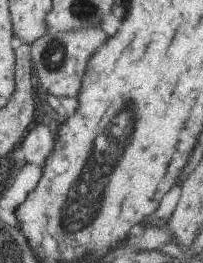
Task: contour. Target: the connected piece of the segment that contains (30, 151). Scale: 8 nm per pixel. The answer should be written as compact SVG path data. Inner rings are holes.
M33 122L19 144L25 163L35 163L41 167L43 159L53 147L53 135L49 133L49 129L44 124Z

